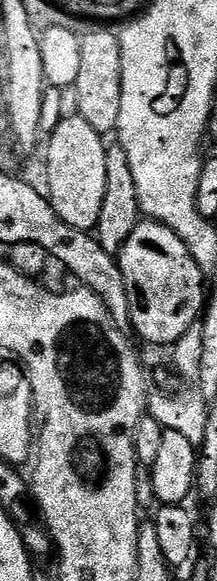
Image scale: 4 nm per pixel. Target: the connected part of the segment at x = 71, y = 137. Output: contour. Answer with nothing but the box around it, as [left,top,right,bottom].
[50,117,106,232]

